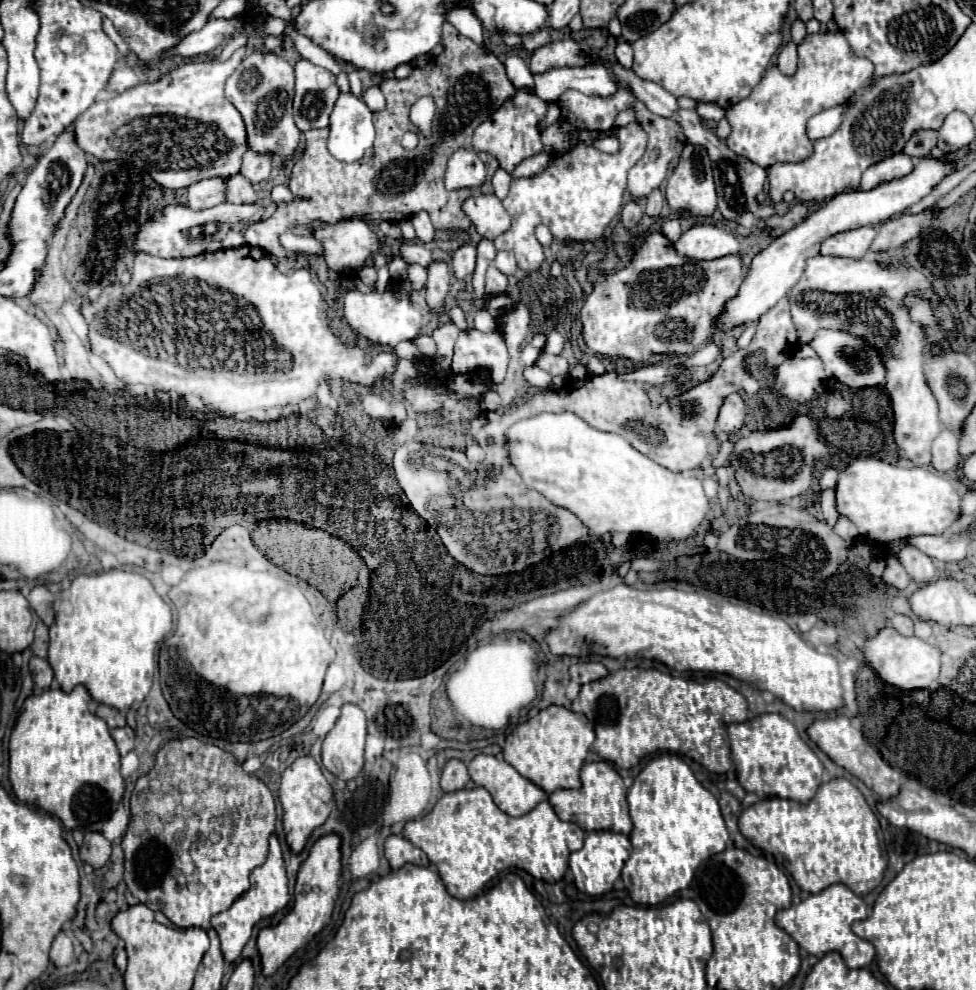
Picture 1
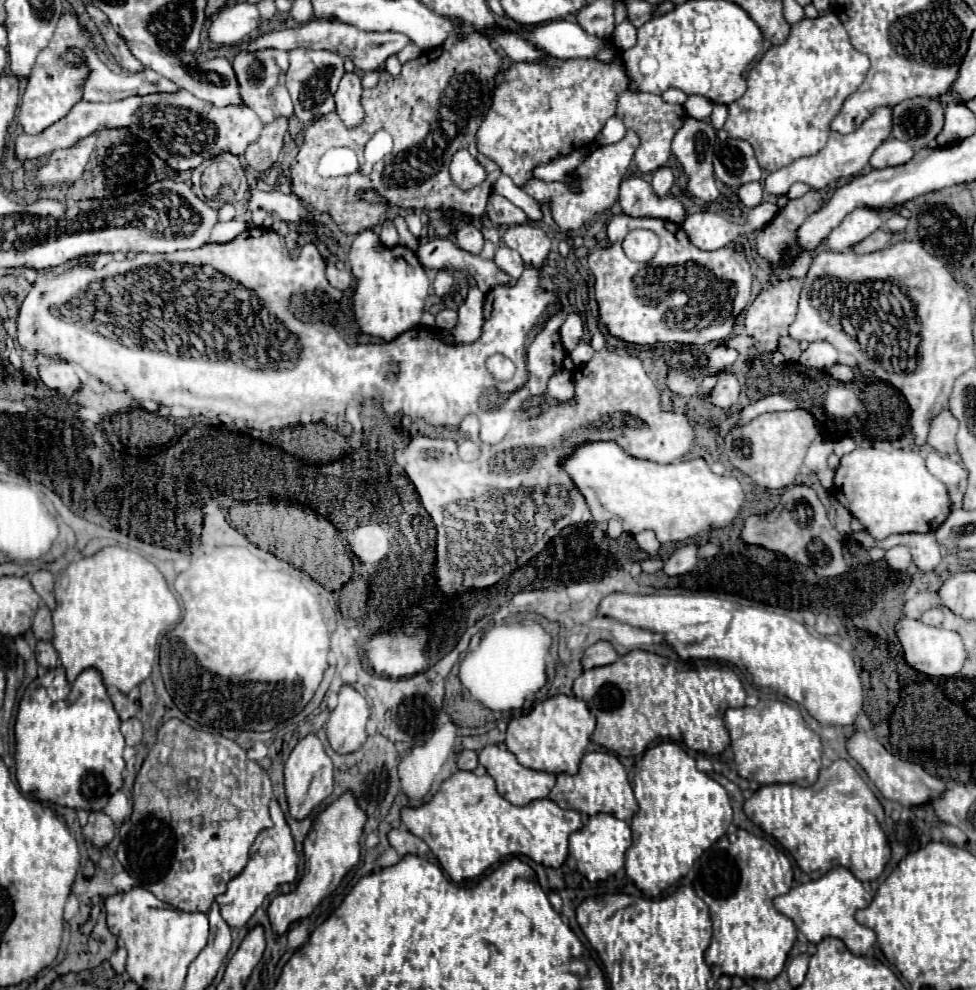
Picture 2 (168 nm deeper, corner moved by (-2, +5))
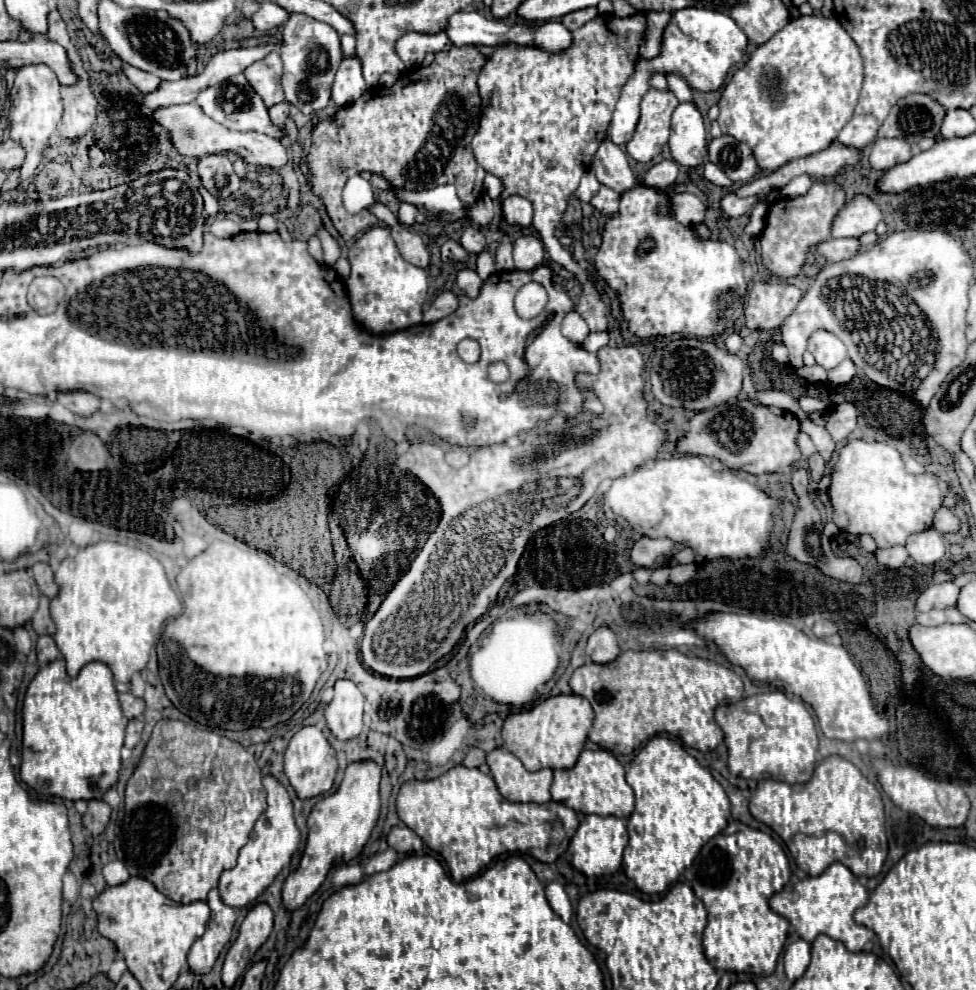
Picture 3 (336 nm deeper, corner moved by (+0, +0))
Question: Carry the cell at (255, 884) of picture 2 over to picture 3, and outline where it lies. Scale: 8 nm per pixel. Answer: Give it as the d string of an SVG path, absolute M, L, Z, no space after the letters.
M265 776L263 784L267 790L269 806L255 822L249 842L241 848L237 866L223 872L221 882L219 882L219 894L221 894L223 904L227 904L235 910L245 908L247 904L257 900L271 886L271 882L277 878L277 874L291 864L293 856L299 850L299 830L293 820L293 806L291 806L287 790L273 776Z

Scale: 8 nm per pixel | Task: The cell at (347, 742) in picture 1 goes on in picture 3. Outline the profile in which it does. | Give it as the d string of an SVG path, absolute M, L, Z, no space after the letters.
M337 680L335 696L325 708L325 720L331 734L345 742L353 740L363 730L363 704L365 696L351 680Z

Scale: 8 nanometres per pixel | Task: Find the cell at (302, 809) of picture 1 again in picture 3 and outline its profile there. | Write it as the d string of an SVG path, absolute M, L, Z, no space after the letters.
M305 726L301 728L289 742L289 748L285 752L285 776L289 778L289 784L293 786L297 798L307 800L315 798L319 794L325 794L331 790L333 780L337 772L337 760L335 752L325 740L323 732L317 726Z

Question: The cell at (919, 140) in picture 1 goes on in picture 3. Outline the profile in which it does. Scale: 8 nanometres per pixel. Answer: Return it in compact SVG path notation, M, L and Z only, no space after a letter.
M911 94L891 108L877 138L903 138L909 144L919 144L921 138L939 134L943 116L943 106L931 100L931 96Z

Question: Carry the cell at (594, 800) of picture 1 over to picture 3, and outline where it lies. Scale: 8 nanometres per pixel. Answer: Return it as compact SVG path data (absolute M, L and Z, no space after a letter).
M583 750L577 764L571 770L555 770L551 784L551 798L561 802L575 812L599 814L599 816L617 816L627 820L633 812L633 790L625 782L625 770L617 758L607 750Z

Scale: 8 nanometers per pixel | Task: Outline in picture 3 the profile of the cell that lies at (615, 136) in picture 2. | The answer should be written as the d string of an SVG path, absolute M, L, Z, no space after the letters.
M683 8L673 12L671 22L663 30L659 54L649 60L639 58L635 64L635 72L631 74L629 82L623 86L621 98L613 112L613 120L607 128L607 140L619 146L627 144L639 120L639 102L651 90L649 80L653 74L663 74L663 76L675 74L699 92L715 92L725 86L725 78L731 72L731 68L743 62L745 52L747 52L747 36L727 14L705 8Z

